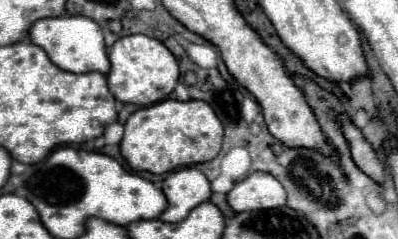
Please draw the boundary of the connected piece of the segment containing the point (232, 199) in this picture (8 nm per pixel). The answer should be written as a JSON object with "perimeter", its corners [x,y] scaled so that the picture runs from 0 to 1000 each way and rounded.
{"perimeter":[[[646,715],[590,766],[570,808],[570,858],[585,883],[696,874],[716,858],[716,791],[686,732]]]}

